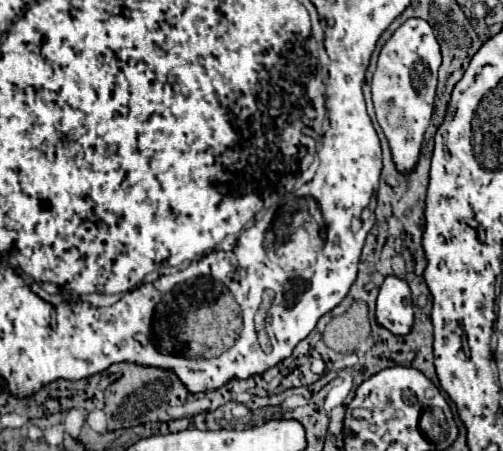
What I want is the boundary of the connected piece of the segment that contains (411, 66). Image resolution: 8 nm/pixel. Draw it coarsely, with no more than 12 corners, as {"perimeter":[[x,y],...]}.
{"perimeter":[[409,18],[379,52],[377,122],[395,168],[417,168],[439,42]]}

